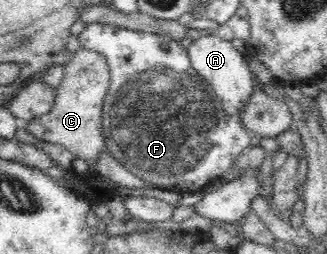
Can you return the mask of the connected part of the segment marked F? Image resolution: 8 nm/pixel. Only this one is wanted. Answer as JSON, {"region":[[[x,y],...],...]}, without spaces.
{"region":[[[94,22],[86,24],[77,36],[80,47],[104,56],[110,71],[110,84],[103,100],[103,135],[107,151],[132,174],[158,188],[186,190],[204,189],[222,180],[236,164],[236,158],[252,143],[251,134],[237,116],[230,116],[214,97],[212,87],[196,74],[188,51],[168,35]]]}

